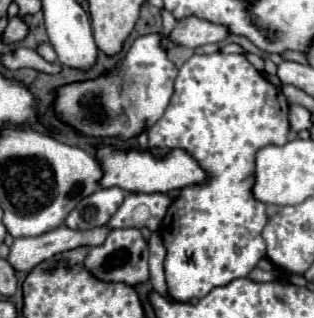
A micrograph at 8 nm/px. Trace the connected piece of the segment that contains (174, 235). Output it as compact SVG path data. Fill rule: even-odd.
M212 53L212 55L192 55L178 71L178 77L174 81L174 95L170 99L170 105L166 107L164 115L160 117L160 121L148 131L148 149L150 153L154 153L156 157L162 157L174 149L184 149L188 155L194 157L194 161L198 161L198 165L206 171L206 181L204 183L196 183L196 185L188 185L180 189L180 195L174 199L174 203L170 205L164 221L160 223L160 237L164 241L166 247L166 259L164 259L164 273L166 273L166 285L168 285L168 297L172 297L174 301L194 301L194 299L202 299L206 297L214 287L224 287L234 279L240 277L248 277L248 273L256 267L256 263L266 257L266 243L262 239L262 229L268 223L266 217L266 203L258 201L252 195L252 187L254 187L254 179L250 177L254 173L254 159L258 149L266 147L266 145L284 145L288 141L288 101L282 95L282 91L278 87L274 87L270 81L266 81L256 69L254 65L244 57L244 55L226 55L226 53Z

